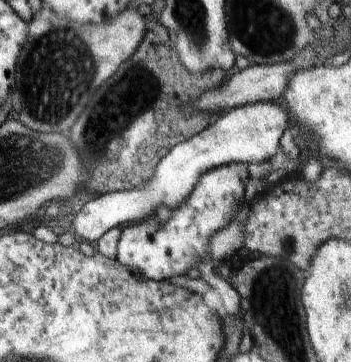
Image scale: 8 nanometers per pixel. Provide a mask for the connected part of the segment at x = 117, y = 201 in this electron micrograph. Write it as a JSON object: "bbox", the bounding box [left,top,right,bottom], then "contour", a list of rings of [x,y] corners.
{"bbox":[70,103,292,244],"contour":[[[255,103],[229,109],[221,116],[213,119],[208,127],[202,132],[188,138],[186,141],[176,144],[163,157],[156,166],[154,175],[139,189],[131,189],[130,191],[113,191],[112,193],[103,193],[98,198],[93,198],[87,202],[80,212],[78,212],[70,230],[73,230],[81,241],[88,241],[95,244],[108,230],[121,226],[125,222],[142,221],[149,215],[155,214],[157,207],[164,204],[169,206],[171,210],[177,208],[179,203],[182,203],[190,194],[199,176],[204,172],[217,168],[226,164],[247,163],[259,164],[271,160],[273,156],[278,154],[280,148],[280,140],[285,134],[285,131],[292,123],[291,116],[288,112],[278,104],[274,103]]]}

